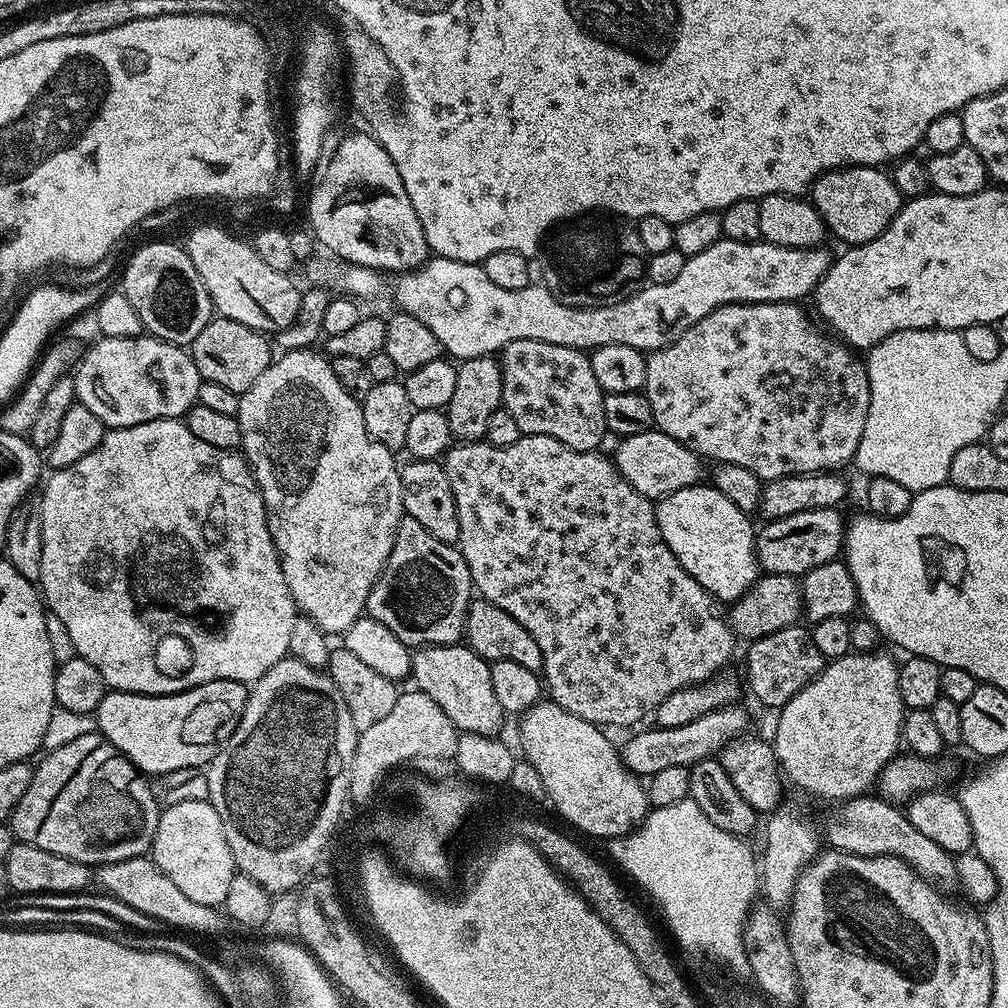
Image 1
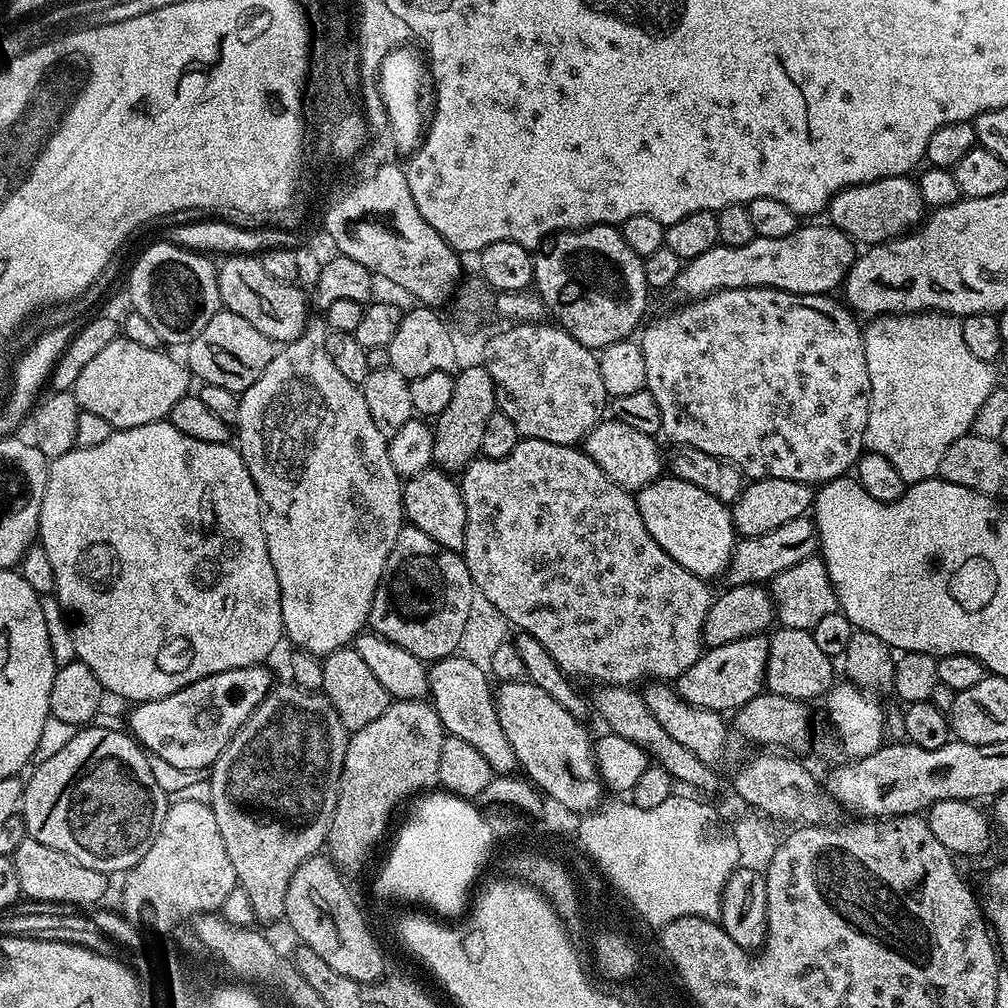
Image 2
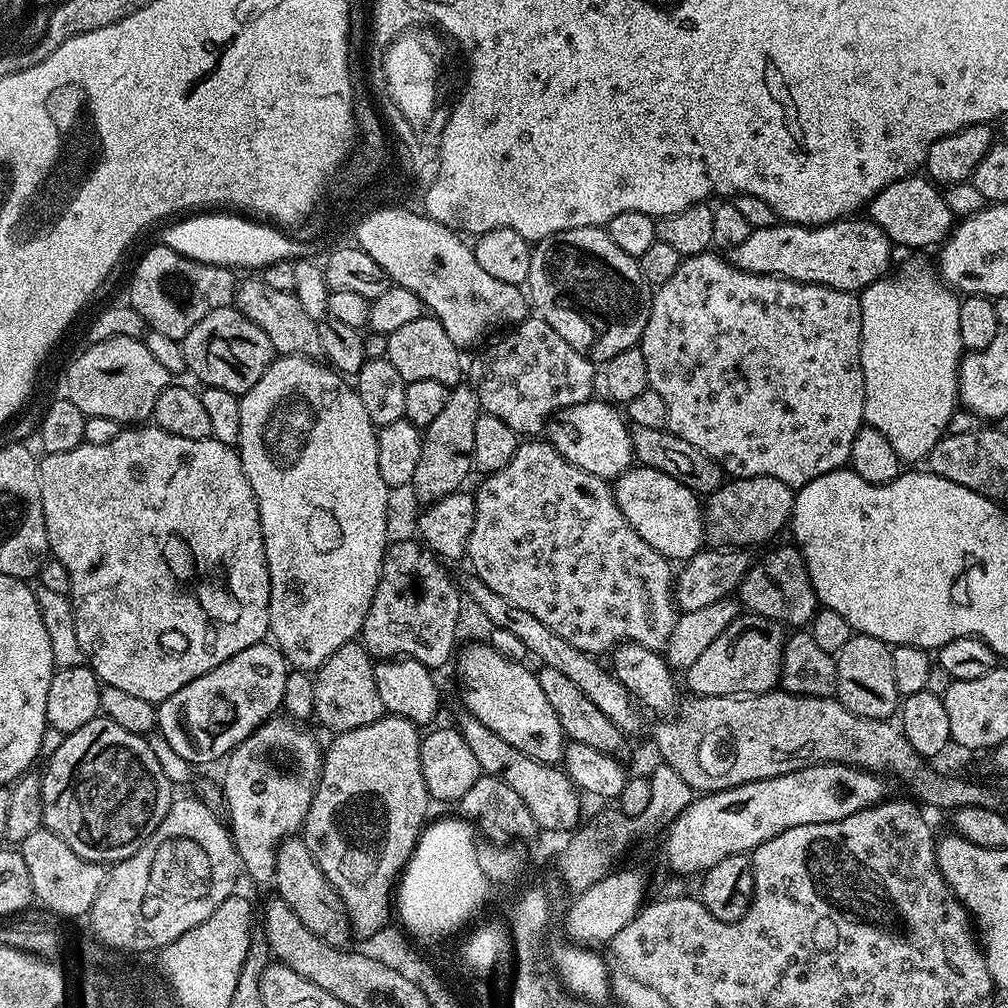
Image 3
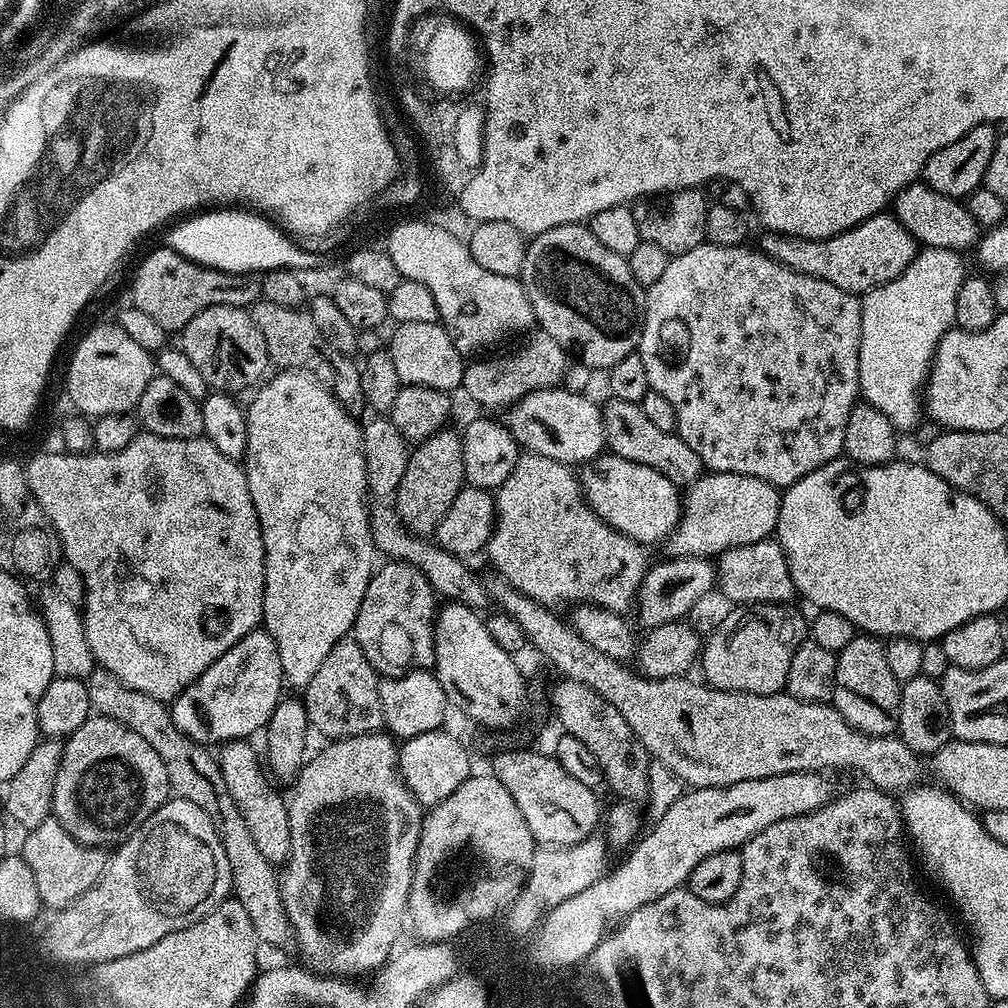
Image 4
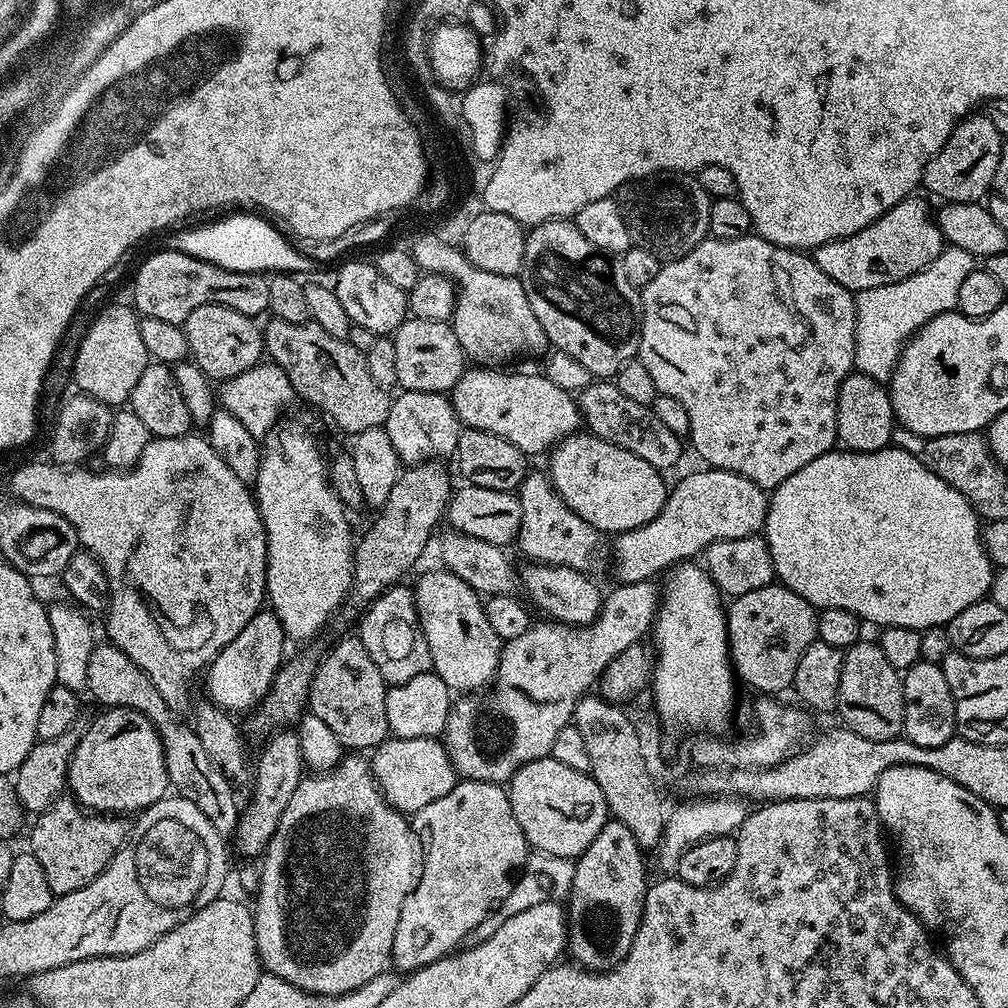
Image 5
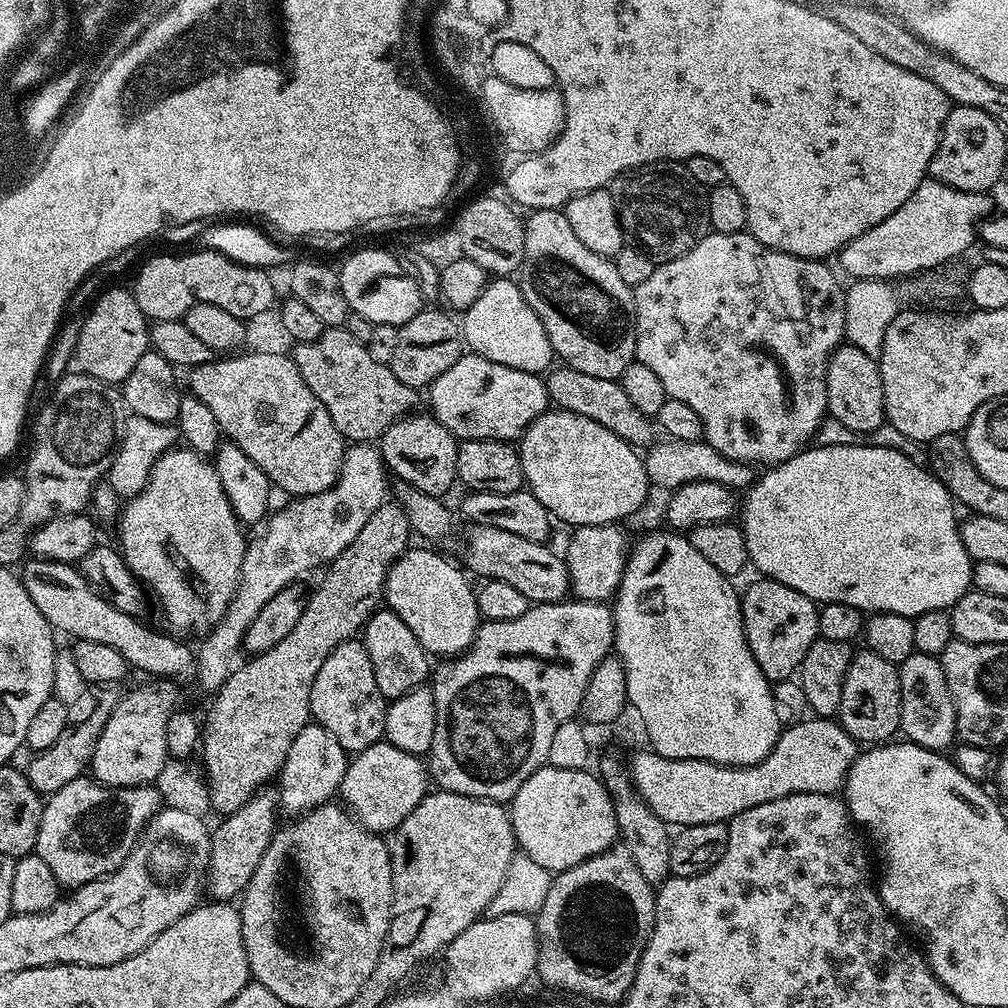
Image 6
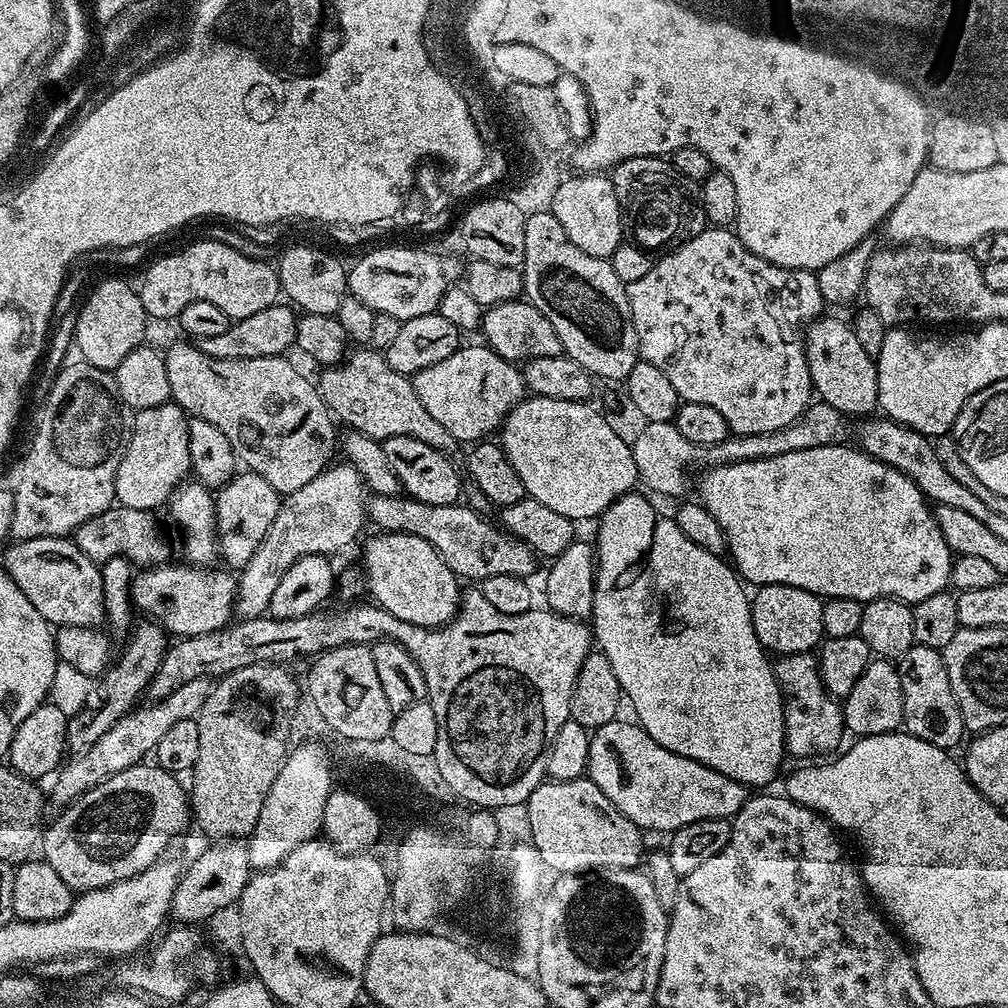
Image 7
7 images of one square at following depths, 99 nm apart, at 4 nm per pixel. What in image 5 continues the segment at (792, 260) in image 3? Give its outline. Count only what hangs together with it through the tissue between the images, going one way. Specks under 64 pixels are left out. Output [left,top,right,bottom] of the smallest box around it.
[814,195,946,294]

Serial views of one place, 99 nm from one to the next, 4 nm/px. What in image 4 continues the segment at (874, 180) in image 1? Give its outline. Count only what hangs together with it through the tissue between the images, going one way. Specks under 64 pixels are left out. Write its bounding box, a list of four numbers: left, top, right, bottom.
[894,182,982,252]

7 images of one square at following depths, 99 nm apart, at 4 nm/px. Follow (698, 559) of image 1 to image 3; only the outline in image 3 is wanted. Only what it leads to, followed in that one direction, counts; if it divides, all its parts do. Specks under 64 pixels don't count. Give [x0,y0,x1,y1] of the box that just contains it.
[614,466,705,562]

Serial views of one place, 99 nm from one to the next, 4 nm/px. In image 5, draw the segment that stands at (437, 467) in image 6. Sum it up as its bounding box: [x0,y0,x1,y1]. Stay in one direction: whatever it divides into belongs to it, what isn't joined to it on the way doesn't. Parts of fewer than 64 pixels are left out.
[382,390,462,465]

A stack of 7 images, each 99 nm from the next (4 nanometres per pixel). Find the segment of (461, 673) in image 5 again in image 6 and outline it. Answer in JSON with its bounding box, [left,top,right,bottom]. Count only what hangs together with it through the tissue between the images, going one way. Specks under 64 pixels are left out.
[384,547,482,658]

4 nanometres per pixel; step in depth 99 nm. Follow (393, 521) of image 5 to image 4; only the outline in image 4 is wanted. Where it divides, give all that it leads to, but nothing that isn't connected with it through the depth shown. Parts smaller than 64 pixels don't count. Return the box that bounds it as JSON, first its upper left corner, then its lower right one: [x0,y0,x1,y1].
[394,426,465,537]

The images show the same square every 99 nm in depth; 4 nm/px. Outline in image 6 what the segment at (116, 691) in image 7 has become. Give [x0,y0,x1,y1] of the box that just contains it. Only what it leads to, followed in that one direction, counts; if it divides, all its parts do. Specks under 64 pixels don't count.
[26,685,117,796]

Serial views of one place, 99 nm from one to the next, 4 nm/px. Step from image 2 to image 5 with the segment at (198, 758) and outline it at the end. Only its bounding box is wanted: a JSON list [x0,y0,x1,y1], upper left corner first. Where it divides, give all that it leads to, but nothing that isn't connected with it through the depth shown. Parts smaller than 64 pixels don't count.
[206,610,286,714]

